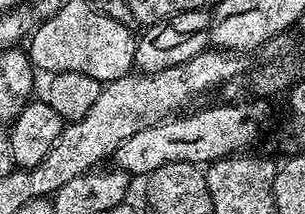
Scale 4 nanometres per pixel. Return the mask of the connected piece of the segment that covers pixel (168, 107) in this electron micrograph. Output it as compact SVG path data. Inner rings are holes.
M208 48L193 60L173 64L173 68L138 71L119 80L108 82L96 103L81 120L64 125L59 141L55 142L45 160L35 165L35 182L39 182L39 198L54 195L73 178L94 169L105 156L112 157L117 147L129 136L153 127L178 115L186 102L206 90L215 90L235 78L243 70L243 62L234 50Z

